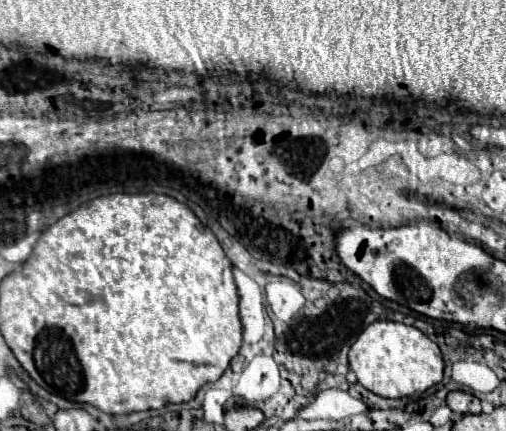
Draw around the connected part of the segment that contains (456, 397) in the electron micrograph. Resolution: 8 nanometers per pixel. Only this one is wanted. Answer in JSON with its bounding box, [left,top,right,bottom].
[447,390,481,414]

